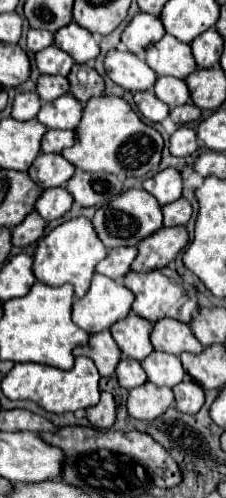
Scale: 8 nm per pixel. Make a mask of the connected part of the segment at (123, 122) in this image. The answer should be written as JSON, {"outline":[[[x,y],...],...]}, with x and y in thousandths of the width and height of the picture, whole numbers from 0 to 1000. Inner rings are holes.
{"outline":[[[518,193],[394,197],[367,217],[367,237],[332,257],[323,297],[270,309],[376,345],[491,345],[518,353],[642,353],[704,333],[721,301],[712,269],[642,249],[580,213]]]}

